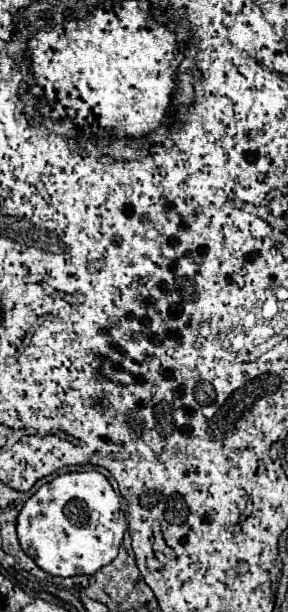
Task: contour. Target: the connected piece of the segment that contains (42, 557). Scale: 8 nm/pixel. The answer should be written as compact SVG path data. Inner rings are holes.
M89 470L61 474L51 482L45 482L23 504L17 518L21 548L51 576L95 574L117 556L123 542L128 523L119 506L117 494L101 472Z

